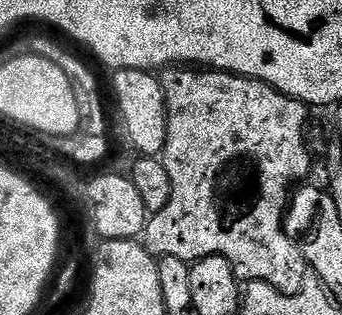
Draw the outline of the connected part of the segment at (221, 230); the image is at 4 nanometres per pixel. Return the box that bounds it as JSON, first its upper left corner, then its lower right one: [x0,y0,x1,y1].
[143,69,313,295]

